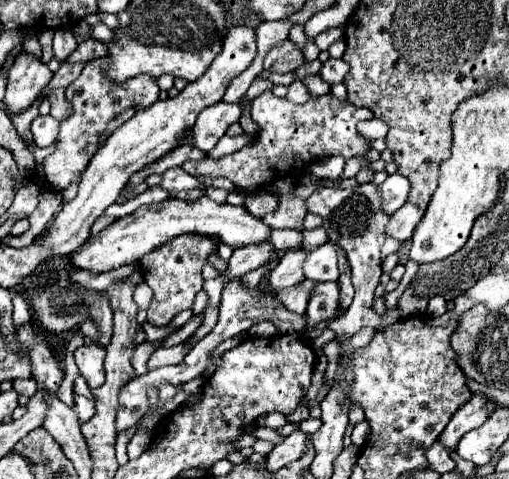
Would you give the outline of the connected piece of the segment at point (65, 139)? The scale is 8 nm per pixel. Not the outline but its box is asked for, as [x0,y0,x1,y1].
[44,59,158,191]

